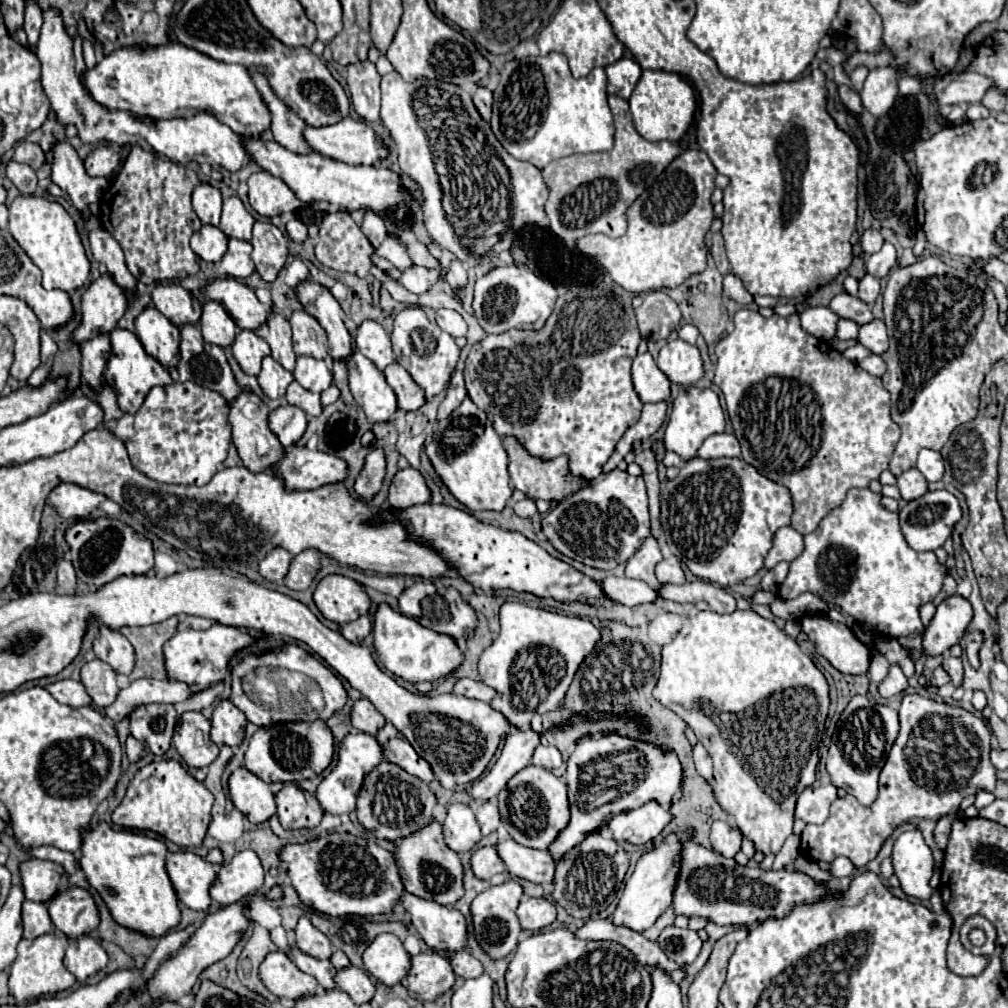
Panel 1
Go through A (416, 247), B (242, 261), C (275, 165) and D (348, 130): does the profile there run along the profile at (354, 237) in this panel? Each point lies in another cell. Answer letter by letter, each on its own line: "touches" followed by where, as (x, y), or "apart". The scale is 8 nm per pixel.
A: apart
B: apart
C: touches (341, 210)
D: apart

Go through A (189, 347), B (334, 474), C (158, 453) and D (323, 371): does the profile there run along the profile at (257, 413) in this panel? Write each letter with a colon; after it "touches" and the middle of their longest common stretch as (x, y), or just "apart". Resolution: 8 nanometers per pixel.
A: touches (235, 398)
B: touches (280, 459)
C: touches (230, 425)
D: apart

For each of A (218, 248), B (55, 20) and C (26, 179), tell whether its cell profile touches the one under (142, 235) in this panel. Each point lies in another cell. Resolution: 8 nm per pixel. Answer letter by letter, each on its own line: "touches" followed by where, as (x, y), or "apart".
A: touches (191, 247)
B: touches (159, 157)
C: apart

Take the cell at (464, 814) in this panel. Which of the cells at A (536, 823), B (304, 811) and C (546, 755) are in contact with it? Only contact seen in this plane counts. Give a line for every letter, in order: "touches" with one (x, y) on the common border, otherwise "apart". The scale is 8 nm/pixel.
A: apart
B: apart
C: apart

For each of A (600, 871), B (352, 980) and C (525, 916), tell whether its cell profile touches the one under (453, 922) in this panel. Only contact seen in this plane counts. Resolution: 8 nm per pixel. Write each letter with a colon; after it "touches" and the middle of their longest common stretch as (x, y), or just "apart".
A: apart
B: apart
C: apart

